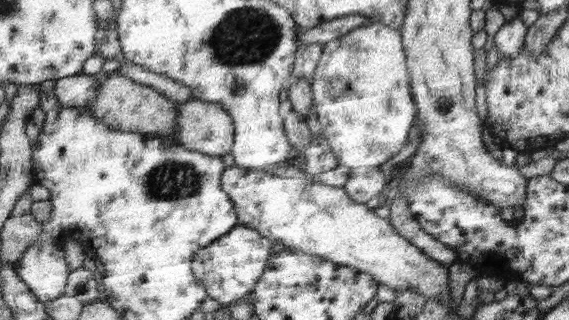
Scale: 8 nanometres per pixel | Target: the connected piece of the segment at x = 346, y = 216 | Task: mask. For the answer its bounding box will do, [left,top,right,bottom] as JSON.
[221,166,450,299]

